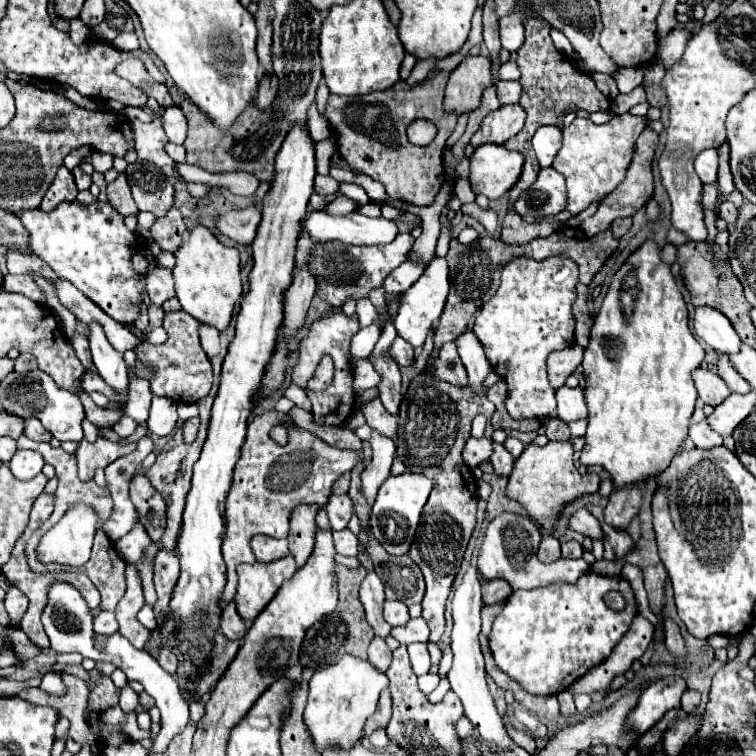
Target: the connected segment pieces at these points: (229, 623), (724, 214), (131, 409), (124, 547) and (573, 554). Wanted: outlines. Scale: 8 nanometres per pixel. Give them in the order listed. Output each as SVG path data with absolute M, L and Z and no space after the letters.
M229 603L225 613L221 615L221 633L229 639L229 641L241 641L247 633L247 627L243 623L243 619L239 617L239 613L235 611L235 605Z
M725 201L725 203L721 203L721 207L719 207L719 217L721 219L725 219L727 223L735 223L737 221L737 207L731 203L731 201Z
M131 379L129 393L127 393L127 403L125 403L125 413L129 417L133 417L137 423L147 423L151 399L153 399L153 393L151 393L149 381Z
M137 525L129 535L125 535L121 541L117 541L117 549L119 549L119 555L125 559L125 561L139 561L143 551L151 545L151 539L145 531L145 527Z
M567 541L561 545L561 553L563 557L571 557L571 559L579 559L583 555L583 549L577 541Z

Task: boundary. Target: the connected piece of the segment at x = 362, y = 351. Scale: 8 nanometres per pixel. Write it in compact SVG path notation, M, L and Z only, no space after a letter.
M373 323L371 327L365 327L365 329L359 329L359 333L353 337L353 343L351 343L351 361L359 361L359 359L367 359L379 339L381 331L379 327Z

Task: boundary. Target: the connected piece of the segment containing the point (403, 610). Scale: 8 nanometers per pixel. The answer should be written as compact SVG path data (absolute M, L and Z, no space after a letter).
M385 601L385 621L391 625L391 627L399 627L399 625L405 625L409 621L409 611L407 611L407 605L401 603L401 601Z

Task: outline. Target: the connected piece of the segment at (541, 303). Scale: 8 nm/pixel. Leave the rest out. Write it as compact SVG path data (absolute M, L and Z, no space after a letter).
M553 255L543 261L529 257L517 257L509 261L501 275L501 285L497 293L481 307L475 317L473 331L485 345L487 359L497 375L501 375L509 387L505 407L513 419L529 419L539 415L551 415L555 411L555 391L547 379L545 361L551 351L565 349L573 345L573 303L575 303L575 285L579 283L577 263L567 255Z

